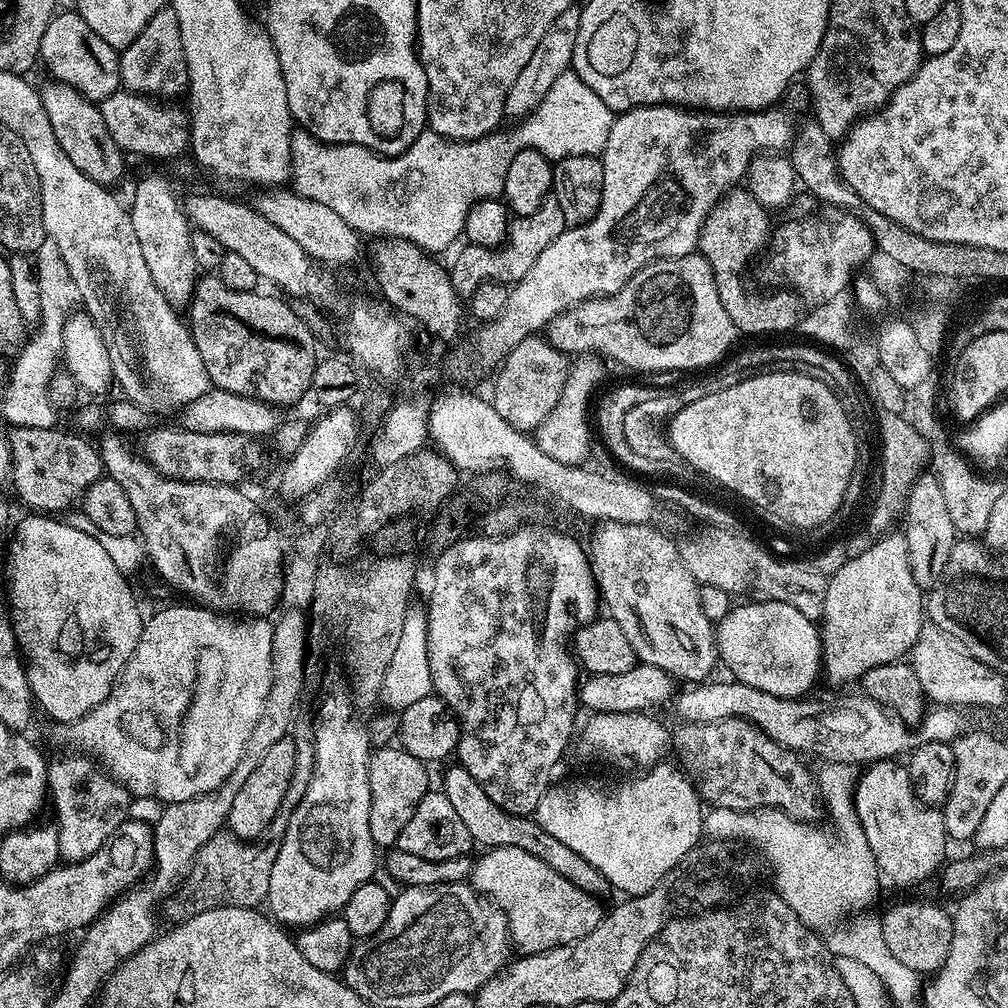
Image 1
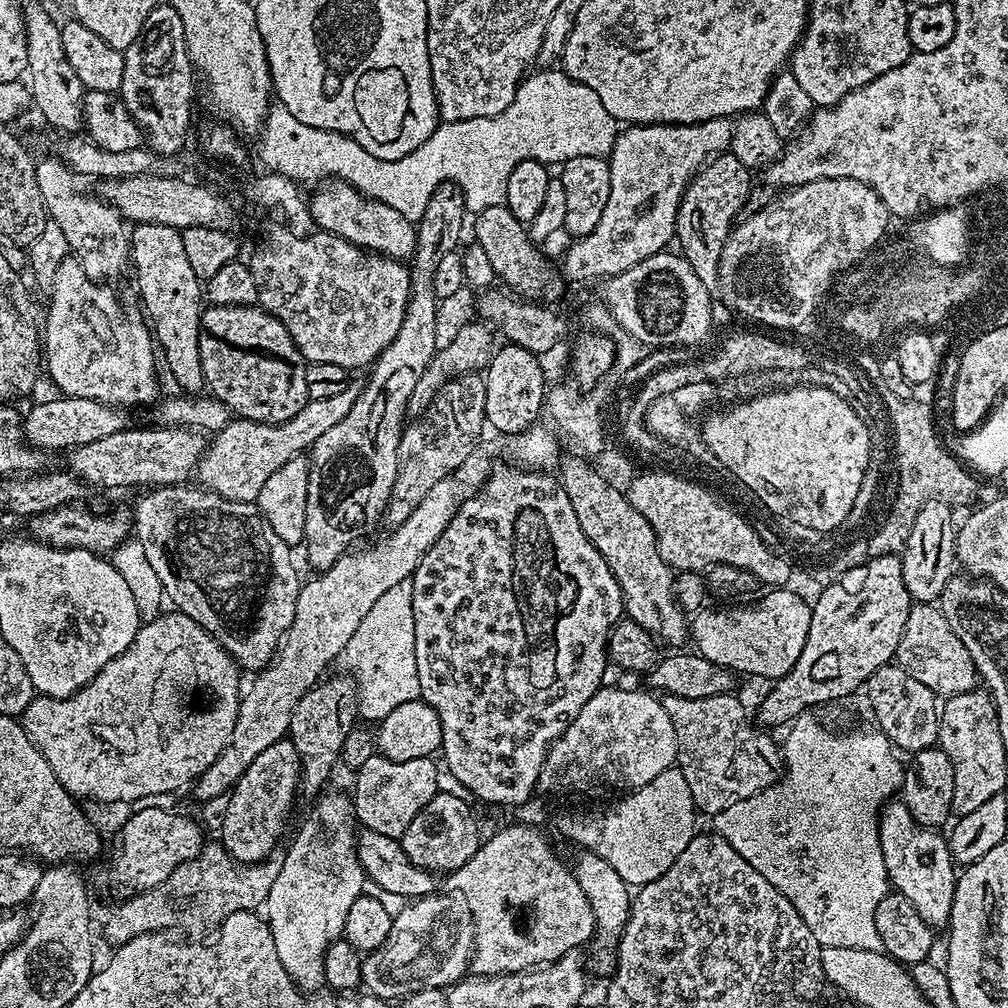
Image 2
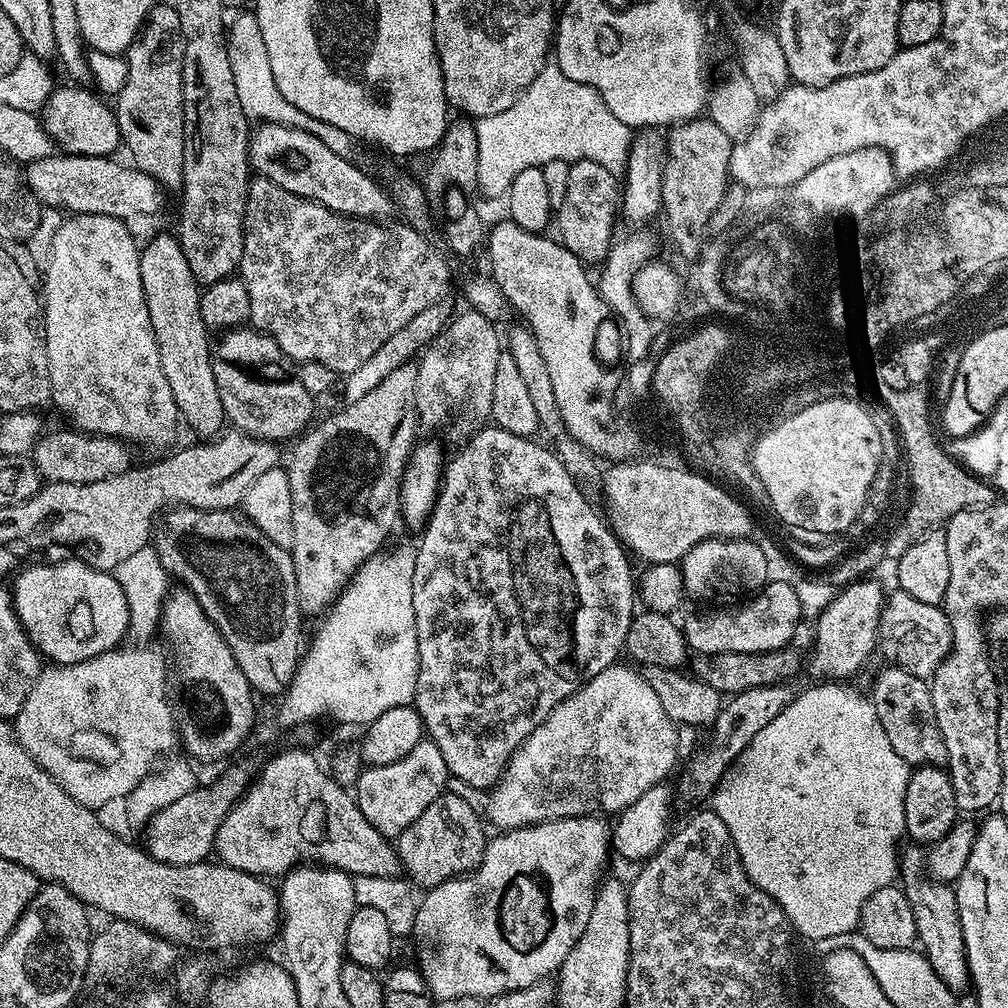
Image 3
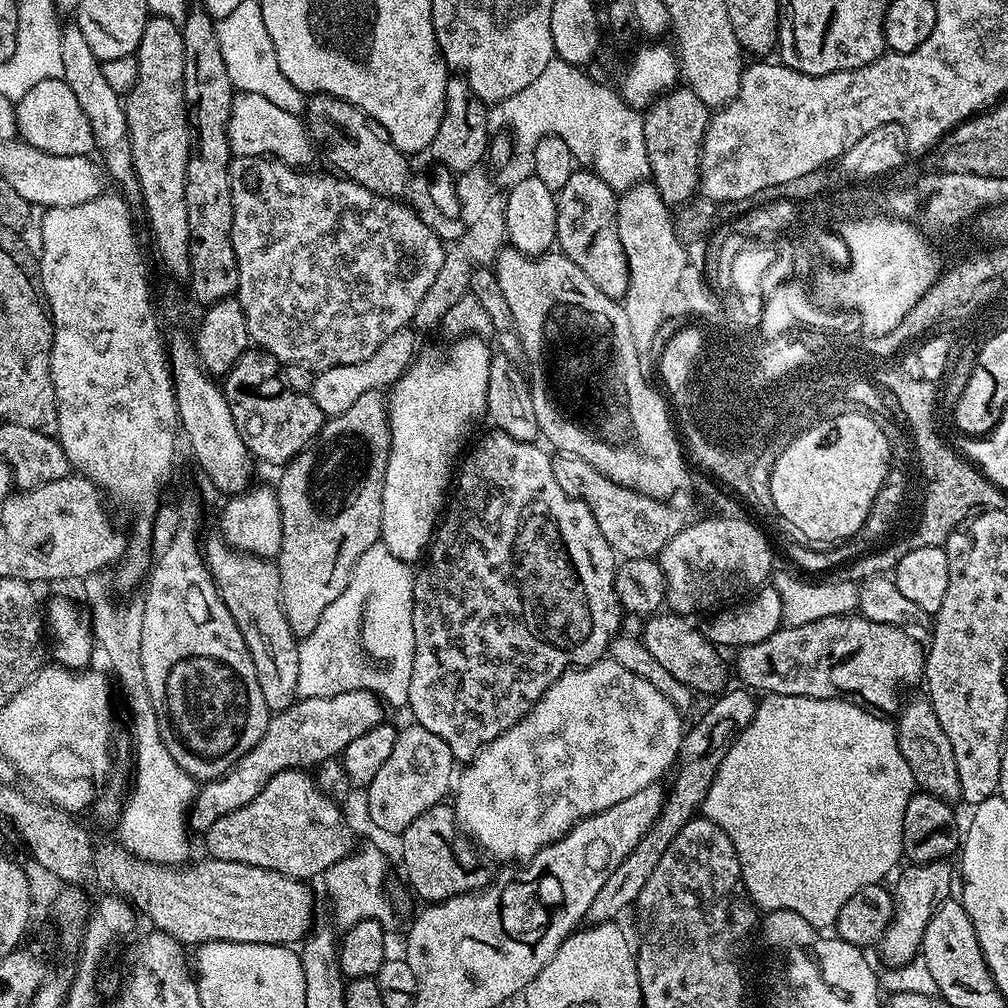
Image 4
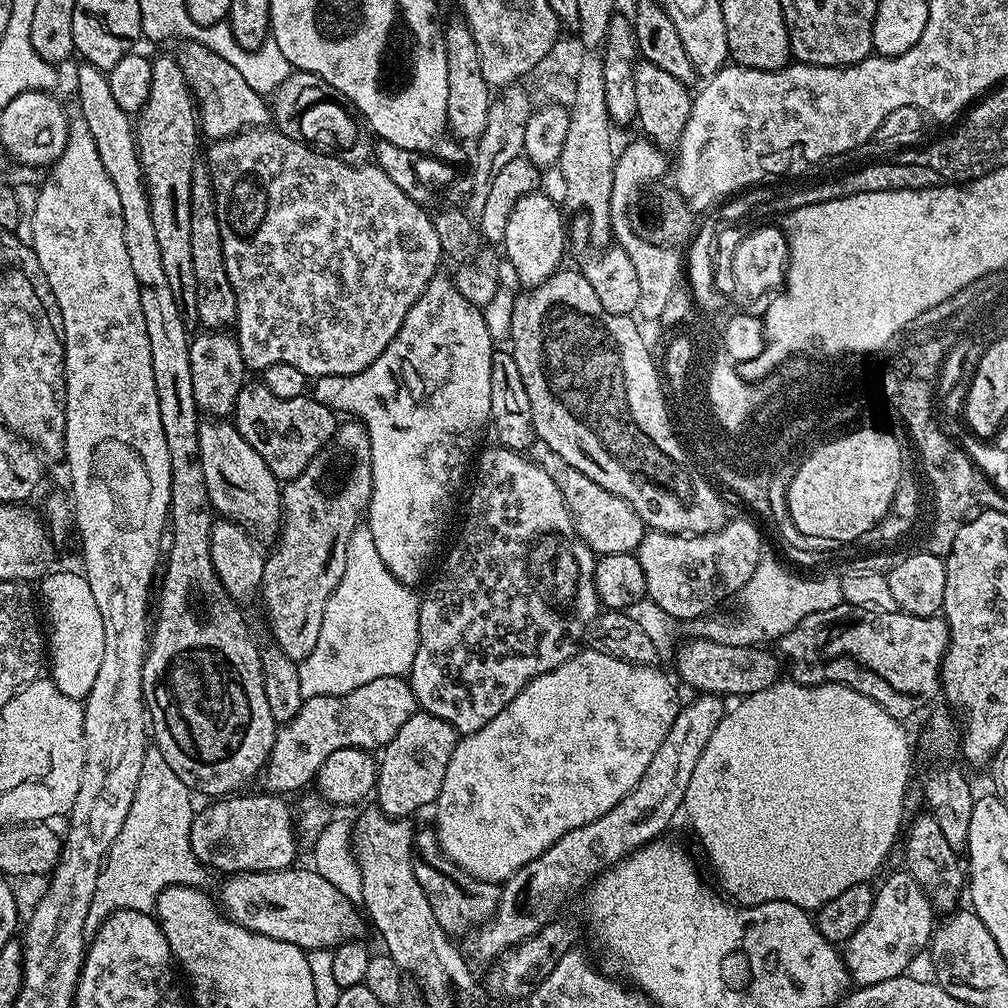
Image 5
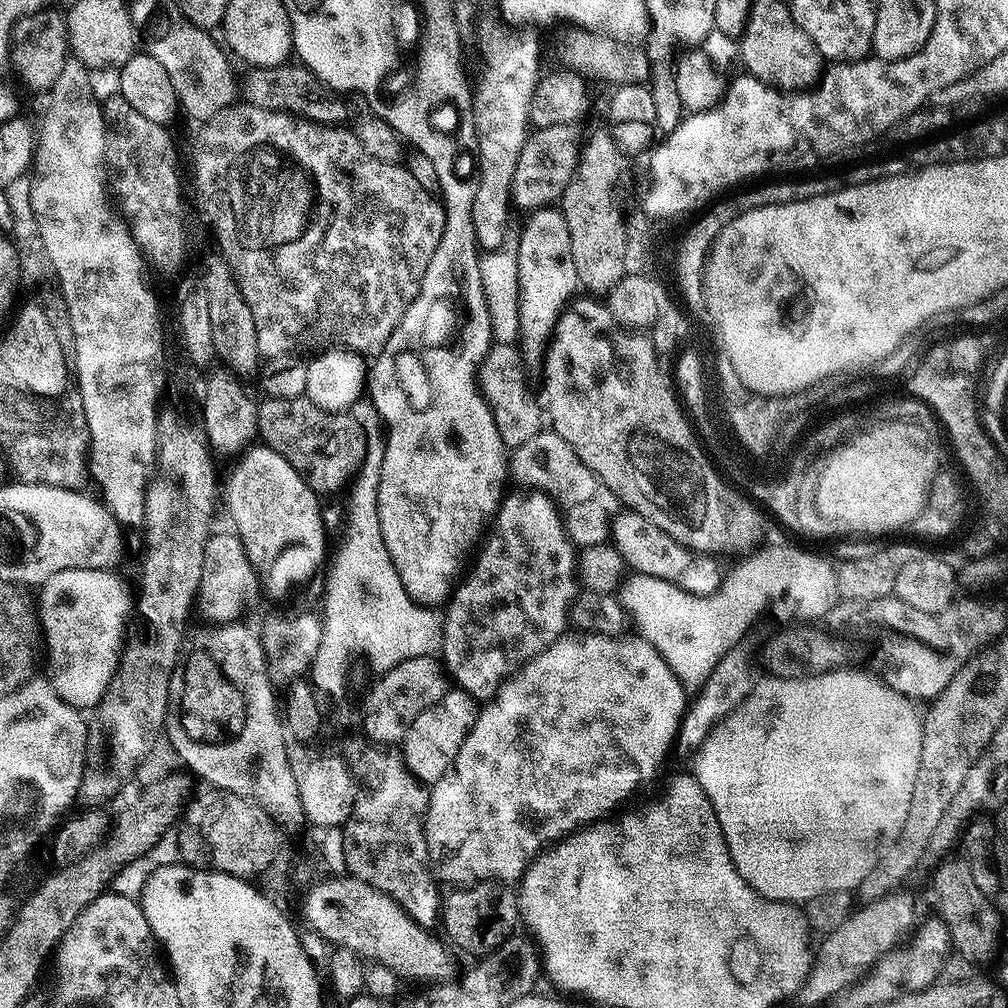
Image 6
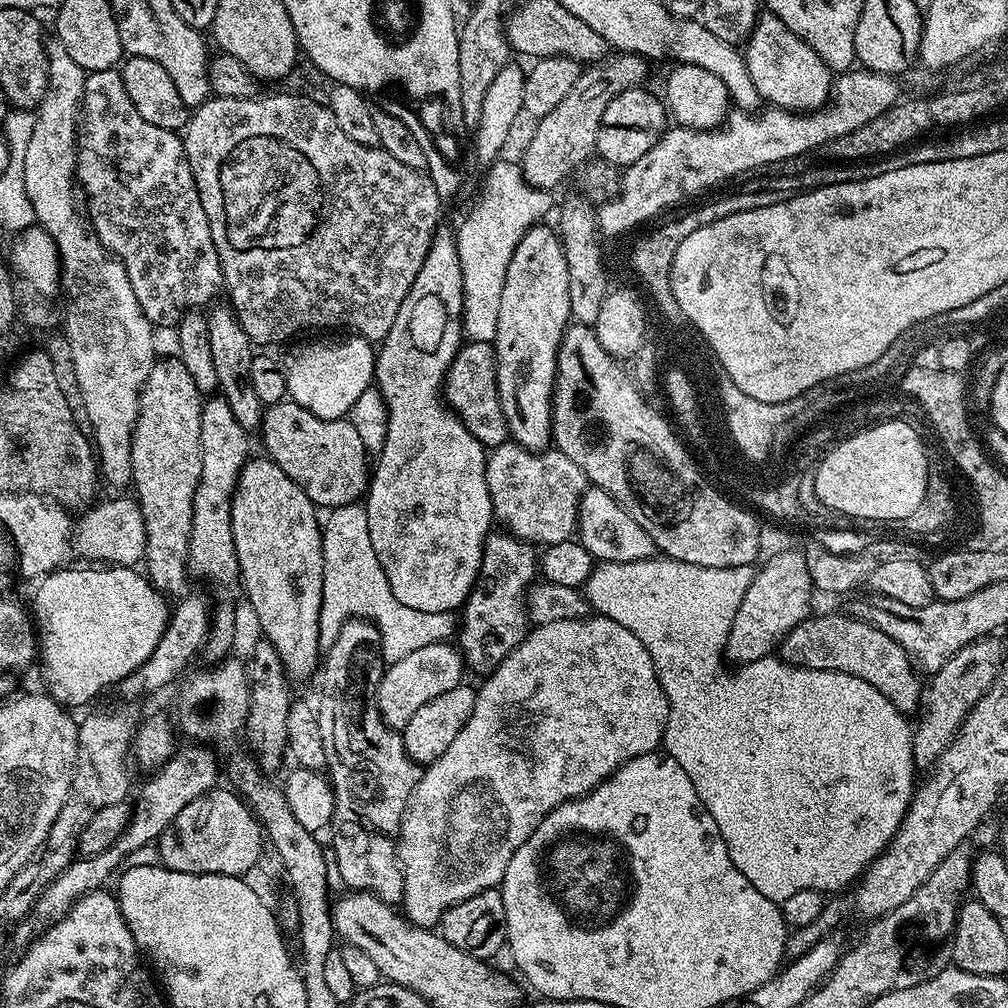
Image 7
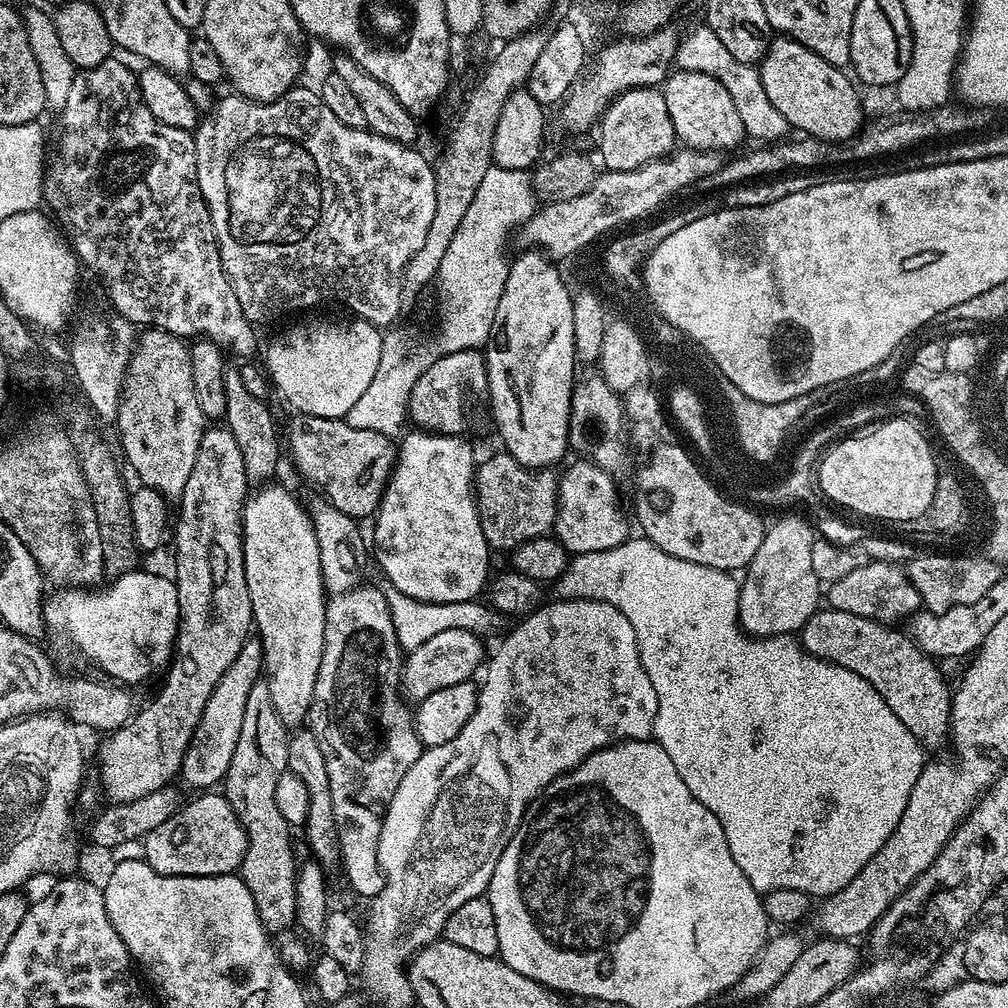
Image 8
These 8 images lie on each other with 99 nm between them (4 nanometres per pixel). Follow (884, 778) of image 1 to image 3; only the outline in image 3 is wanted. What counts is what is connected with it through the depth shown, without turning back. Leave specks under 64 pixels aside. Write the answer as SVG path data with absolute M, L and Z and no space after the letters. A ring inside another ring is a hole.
M909 846L899 853L898 876L904 885L902 891L912 903L914 910L914 922L916 923L916 935L919 947L925 958L933 967L934 974L945 983L951 992L960 994L970 984L968 974L968 959L964 956L964 939L962 938L962 926L956 911L958 910L958 898L955 887L948 882L933 882L926 875L926 852L923 847Z

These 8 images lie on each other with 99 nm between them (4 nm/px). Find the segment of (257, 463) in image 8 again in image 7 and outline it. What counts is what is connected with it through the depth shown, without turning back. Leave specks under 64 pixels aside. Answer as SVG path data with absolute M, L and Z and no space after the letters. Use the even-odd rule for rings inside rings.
M231 307L207 309L208 329L210 330L210 350L214 357L214 370L218 373L218 392L226 402L230 402L230 410L234 418L244 427L245 432L255 433L264 422L266 405L259 400L250 376L254 345L252 339L242 330L240 319Z

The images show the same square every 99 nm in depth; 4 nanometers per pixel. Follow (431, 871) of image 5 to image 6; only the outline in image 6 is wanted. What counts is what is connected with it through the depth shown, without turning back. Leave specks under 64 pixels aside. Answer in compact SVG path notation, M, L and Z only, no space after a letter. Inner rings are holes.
M481 882L471 886L460 886L444 900L442 904L442 926L452 939L453 949L461 948L473 958L481 958L495 951L508 937L513 935L512 927L518 924L516 892L504 882Z

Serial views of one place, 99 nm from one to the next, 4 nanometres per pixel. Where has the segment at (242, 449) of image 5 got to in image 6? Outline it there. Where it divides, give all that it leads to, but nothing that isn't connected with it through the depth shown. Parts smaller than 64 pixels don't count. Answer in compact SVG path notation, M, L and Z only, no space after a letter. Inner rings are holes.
M249 446L235 457L236 465L229 470L228 481L222 484L224 508L232 519L231 527L240 537L248 560L259 577L261 589L280 600L290 595L292 588L315 578L316 570L324 560L324 524L320 521L320 512L316 506L317 493L308 487L303 476L273 448L259 447Z

